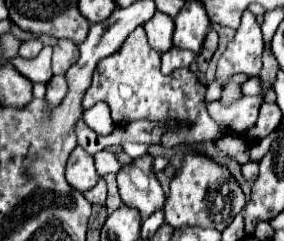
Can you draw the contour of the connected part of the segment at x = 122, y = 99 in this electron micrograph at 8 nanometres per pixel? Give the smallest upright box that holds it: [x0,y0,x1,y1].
[81,27,221,147]

